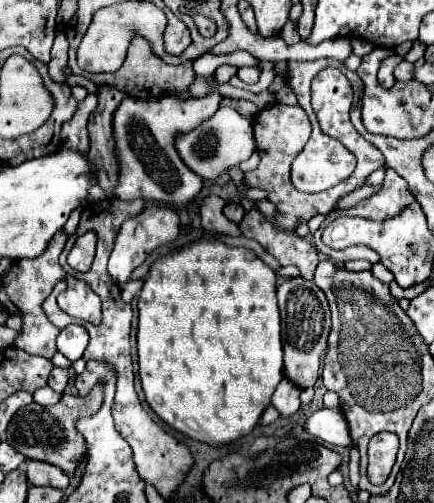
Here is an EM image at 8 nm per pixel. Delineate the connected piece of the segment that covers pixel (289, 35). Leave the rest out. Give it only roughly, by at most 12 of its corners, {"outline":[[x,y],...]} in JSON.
{"outline":[[288,20],[280,36],[292,45],[301,38],[295,21]]}

